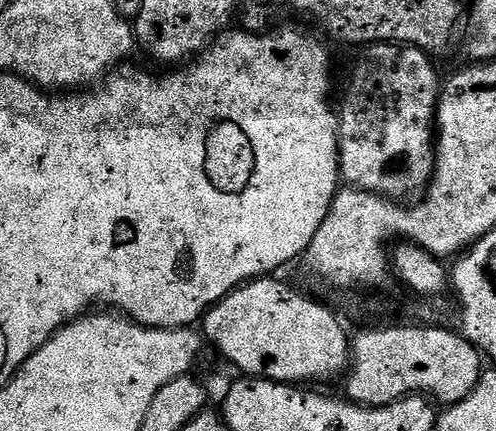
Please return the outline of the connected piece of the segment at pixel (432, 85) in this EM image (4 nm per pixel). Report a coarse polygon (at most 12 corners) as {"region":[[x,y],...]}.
{"region":[[374,43],[337,113],[346,186],[416,198],[443,77]]}

